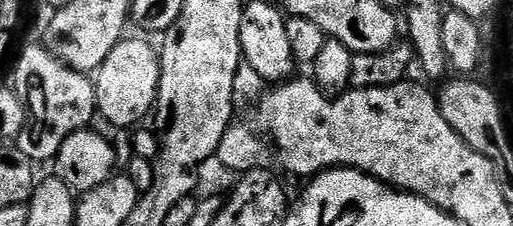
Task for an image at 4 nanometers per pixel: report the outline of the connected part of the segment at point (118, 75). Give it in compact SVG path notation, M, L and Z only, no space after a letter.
M124 37L105 57L105 61L94 72L95 105L100 116L104 115L115 129L131 129L142 124L143 118L152 114L155 98L159 96L159 53L143 39Z

